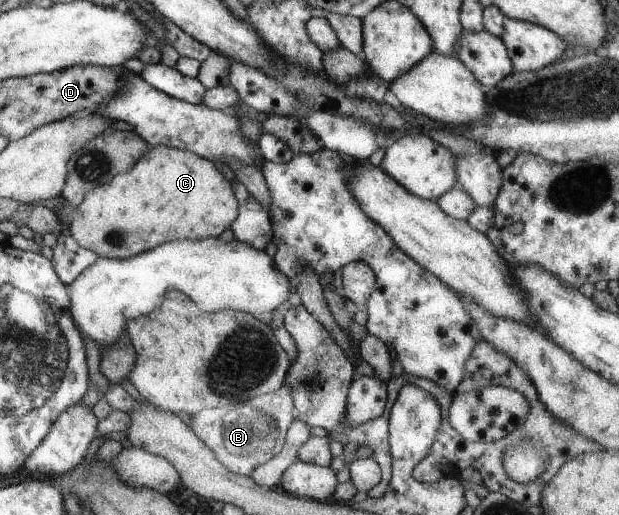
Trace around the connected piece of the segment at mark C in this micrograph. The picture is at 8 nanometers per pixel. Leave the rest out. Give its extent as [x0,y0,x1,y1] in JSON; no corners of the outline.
[68,146,238,259]

